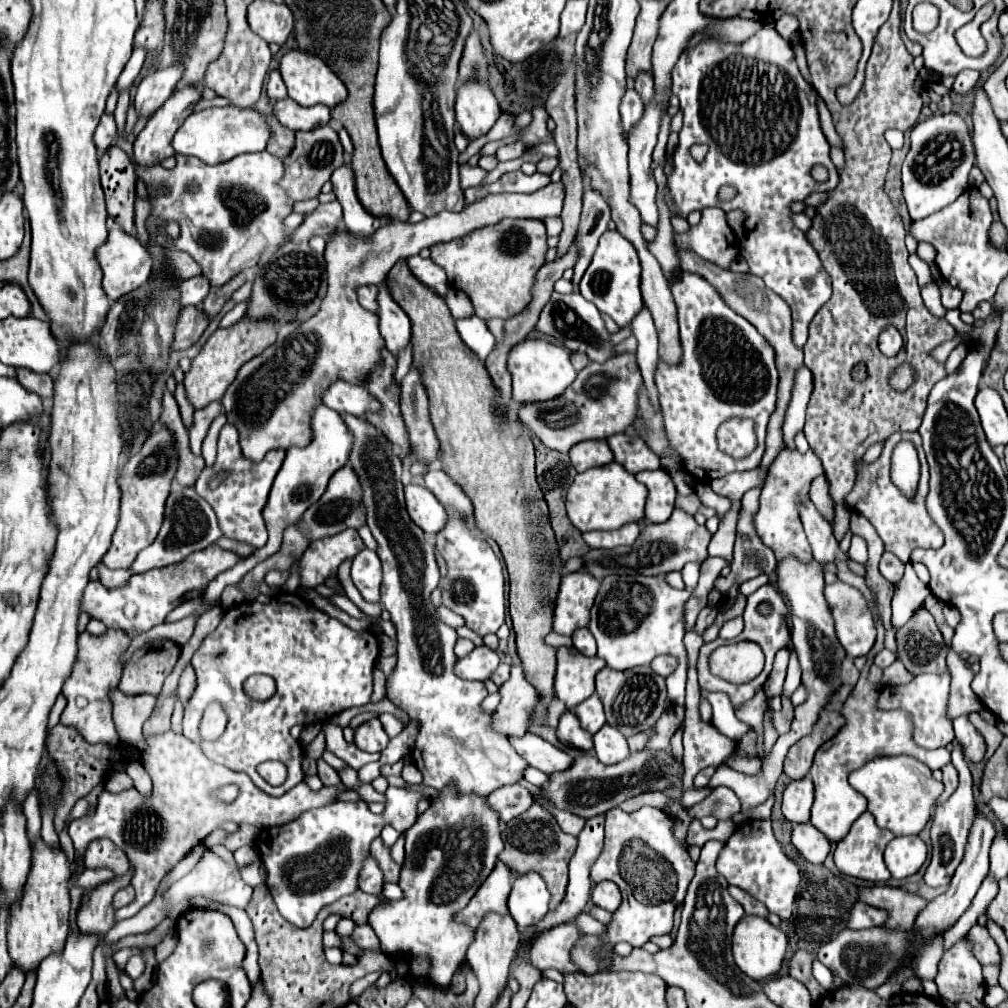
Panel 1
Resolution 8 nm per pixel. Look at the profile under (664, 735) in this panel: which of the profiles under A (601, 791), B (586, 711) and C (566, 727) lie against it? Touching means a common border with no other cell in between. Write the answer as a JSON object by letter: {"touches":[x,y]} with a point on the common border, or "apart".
{"A":{"touches":[656,751]},"B":"apart","C":"apart"}

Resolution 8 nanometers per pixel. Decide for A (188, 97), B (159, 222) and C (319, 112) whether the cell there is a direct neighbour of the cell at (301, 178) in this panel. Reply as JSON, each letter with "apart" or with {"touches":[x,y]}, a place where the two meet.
{"A":"apart","B":{"touches":[280,186]},"C":{"touches":[313,128]}}

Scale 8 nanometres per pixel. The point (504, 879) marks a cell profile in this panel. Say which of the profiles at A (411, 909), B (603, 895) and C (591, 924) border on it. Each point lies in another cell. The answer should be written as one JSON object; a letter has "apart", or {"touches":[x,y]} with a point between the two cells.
{"A":{"touches":[471,898]},"B":"apart","C":"apart"}

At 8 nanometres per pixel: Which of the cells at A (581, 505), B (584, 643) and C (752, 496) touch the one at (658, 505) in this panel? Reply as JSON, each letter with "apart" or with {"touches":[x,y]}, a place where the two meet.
{"A":{"touches":[646,493]},"B":"apart","C":"apart"}

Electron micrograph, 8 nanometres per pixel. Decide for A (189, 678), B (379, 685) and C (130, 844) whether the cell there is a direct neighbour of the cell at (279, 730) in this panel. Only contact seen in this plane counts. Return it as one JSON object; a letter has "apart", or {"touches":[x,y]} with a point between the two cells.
{"A":{"touches":[196,682]},"B":{"touches":[372,684]},"C":{"touches":[236,770]}}

